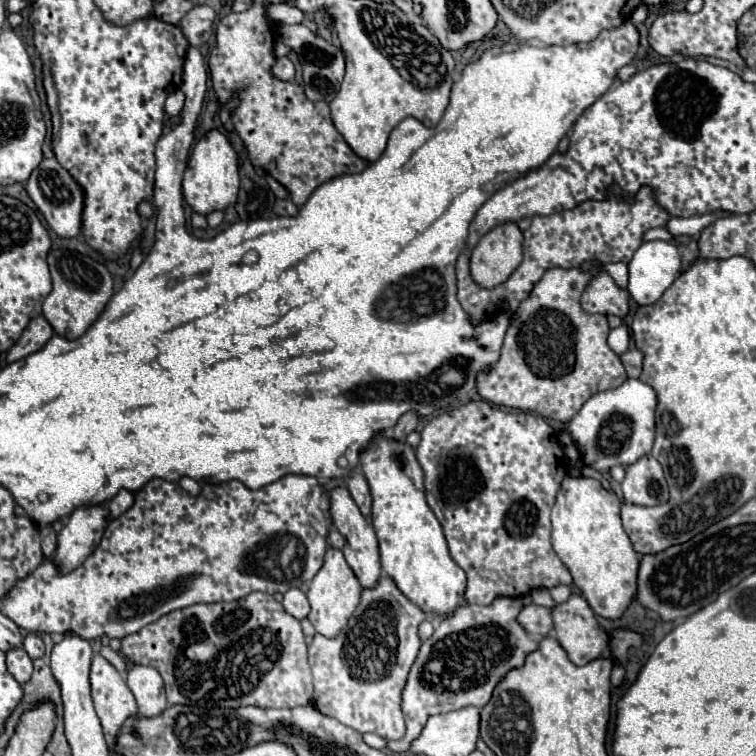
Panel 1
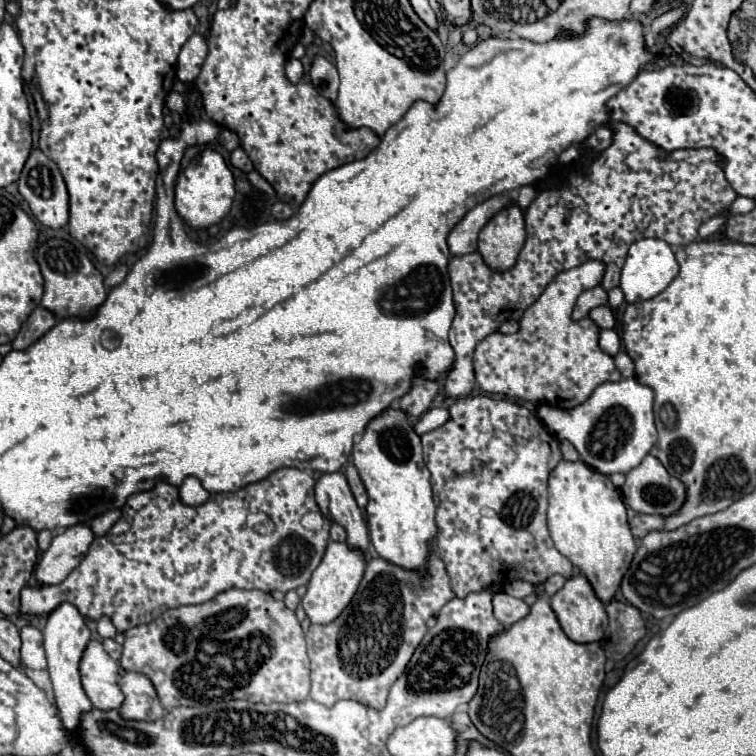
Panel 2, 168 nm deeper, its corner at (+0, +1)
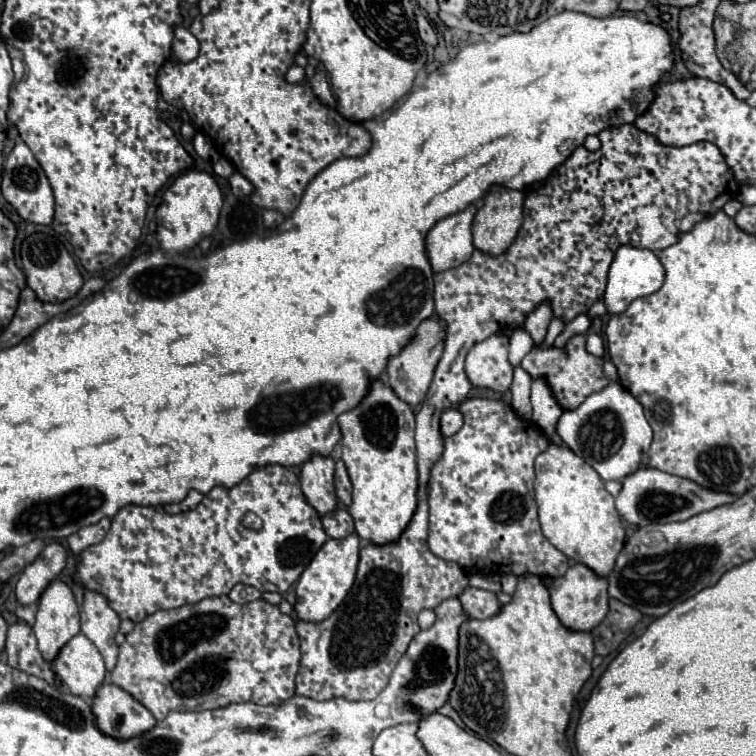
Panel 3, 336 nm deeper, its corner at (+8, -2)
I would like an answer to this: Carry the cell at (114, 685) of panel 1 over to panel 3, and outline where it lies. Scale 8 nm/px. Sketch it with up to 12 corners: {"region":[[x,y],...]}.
{"region":[[83,633],[51,667],[73,695],[93,697],[103,657]]}

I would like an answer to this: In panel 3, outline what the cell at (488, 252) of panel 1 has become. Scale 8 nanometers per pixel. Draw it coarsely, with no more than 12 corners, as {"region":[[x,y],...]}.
{"region":[[491,185],[473,245],[501,255],[523,223],[523,191]]}

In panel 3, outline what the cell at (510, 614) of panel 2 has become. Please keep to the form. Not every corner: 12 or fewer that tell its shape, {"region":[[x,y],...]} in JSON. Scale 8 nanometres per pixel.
{"region":[[465,587],[457,599],[473,619],[501,609],[495,593]]}

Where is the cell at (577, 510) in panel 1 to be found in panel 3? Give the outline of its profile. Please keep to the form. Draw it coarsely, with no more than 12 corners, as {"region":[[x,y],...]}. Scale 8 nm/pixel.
{"region":[[549,441],[535,459],[543,535],[607,577],[625,529],[599,473]]}

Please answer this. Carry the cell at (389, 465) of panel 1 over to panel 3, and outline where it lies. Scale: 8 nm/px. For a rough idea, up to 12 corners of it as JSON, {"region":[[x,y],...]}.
{"region":[[373,379],[339,415],[349,513],[397,541],[417,507],[415,413]]}

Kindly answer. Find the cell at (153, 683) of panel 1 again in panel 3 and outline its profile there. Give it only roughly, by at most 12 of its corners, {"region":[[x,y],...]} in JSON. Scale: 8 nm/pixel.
{"region":[[113,683],[99,687],[91,711],[103,735],[123,741],[157,723]]}

